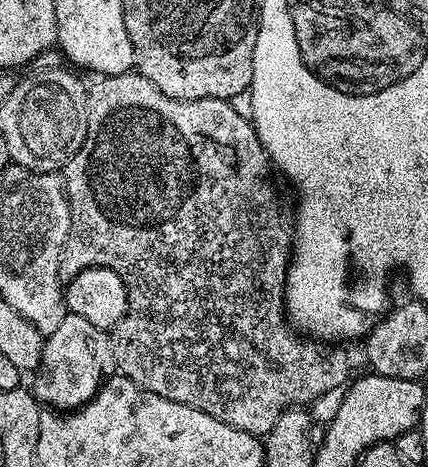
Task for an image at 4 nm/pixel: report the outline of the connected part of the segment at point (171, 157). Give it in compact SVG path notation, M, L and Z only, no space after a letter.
M131 71L129 73L121 73L120 75L112 75L111 77L99 76L98 81L93 86L89 86L86 102L88 103L88 131L84 143L80 147L80 151L76 151L76 155L72 155L72 159L64 170L64 184L66 187L66 198L70 204L70 237L66 241L66 249L62 253L60 259L60 279L63 283L67 283L76 276L78 272L85 269L98 266L100 268L110 268L123 280L124 287L127 289L127 313L120 319L116 328L116 344L114 346L114 368L121 376L128 378L132 383L136 383L141 389L152 391L156 395L160 395L164 399L172 399L172 403L184 403L188 407L196 407L196 411L204 411L208 415L212 415L212 419L220 419L220 423L228 423L228 427L236 427L240 431L248 431L255 435L265 435L272 431L272 427L276 427L276 419L280 419L280 415L286 409L295 407L310 407L314 401L320 399L326 394L333 394L334 389L341 390L343 386L351 380L350 374L350 357L345 353L345 348L334 347L329 353L321 344L315 343L310 339L303 339L292 328L287 315L286 306L284 304L284 294L286 291L286 271L288 262L292 257L292 237L282 226L282 217L278 214L278 197L274 194L274 181L270 178L272 174L272 162L266 155L266 148L260 143L258 133L254 129L251 118L249 116L237 113L233 109L229 100L221 97L213 97L212 99L196 99L195 101L181 101L180 99L172 99L168 95L164 95L164 91L160 91L156 87L156 83L152 83L144 76L143 73Z

